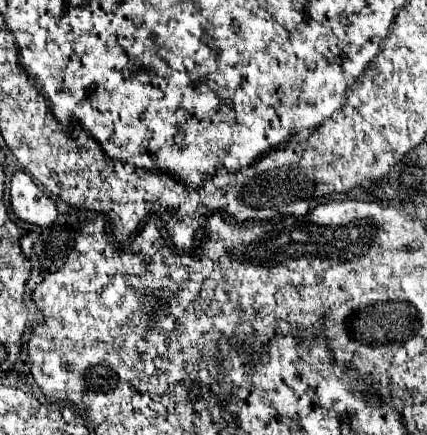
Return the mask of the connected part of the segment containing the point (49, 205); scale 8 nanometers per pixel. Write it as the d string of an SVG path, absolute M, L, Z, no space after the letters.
M17 171L11 179L11 209L17 219L39 227L49 227L57 219L51 197L23 171Z

